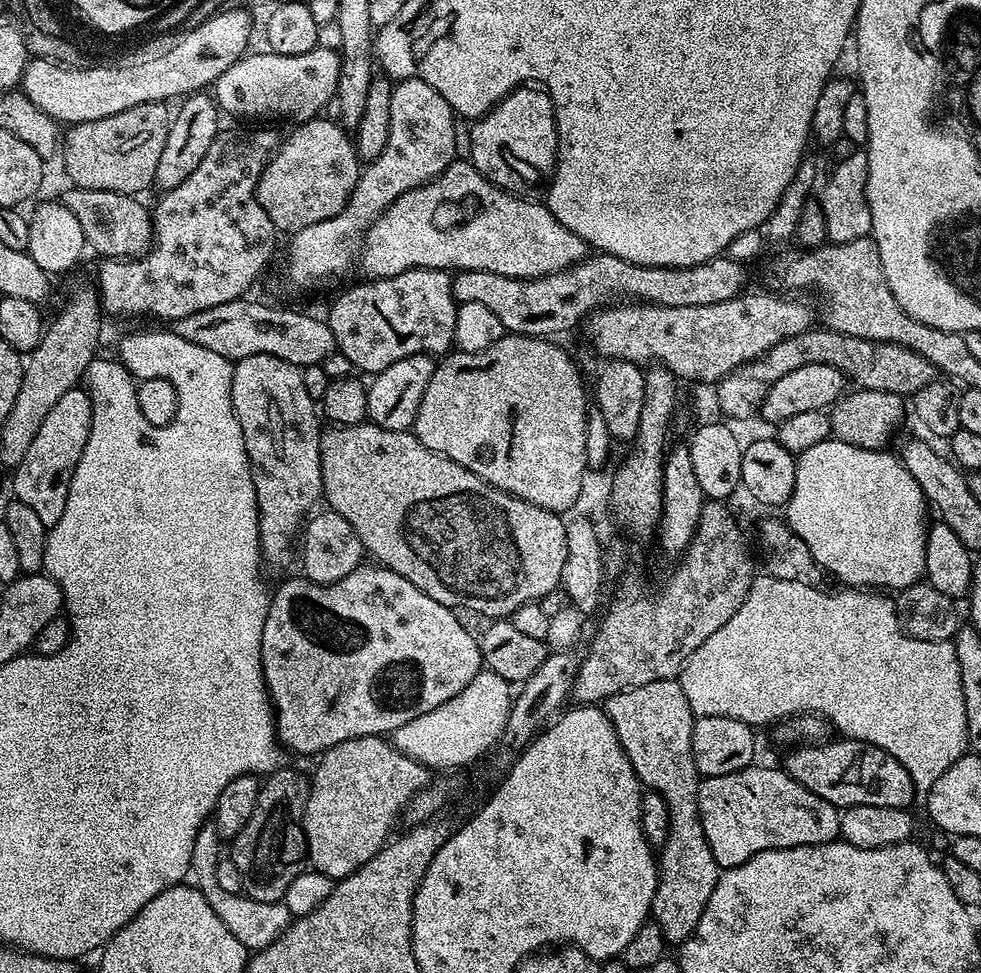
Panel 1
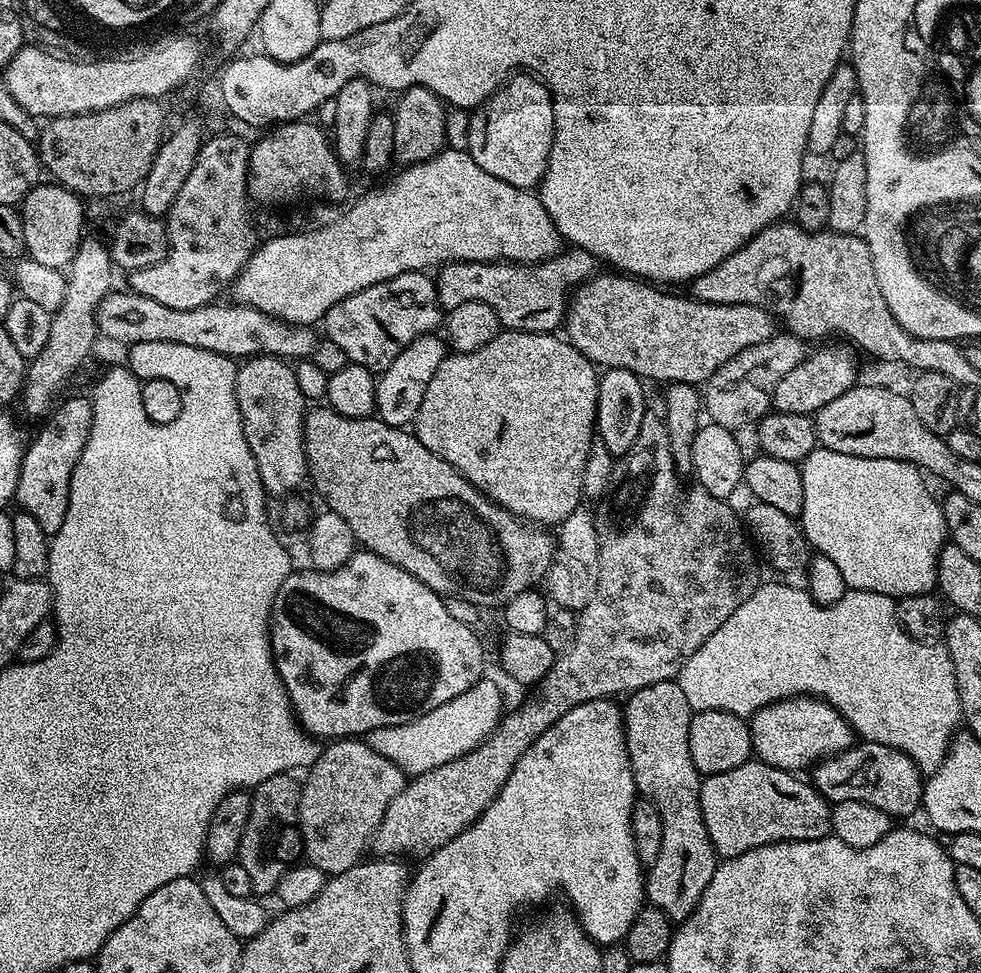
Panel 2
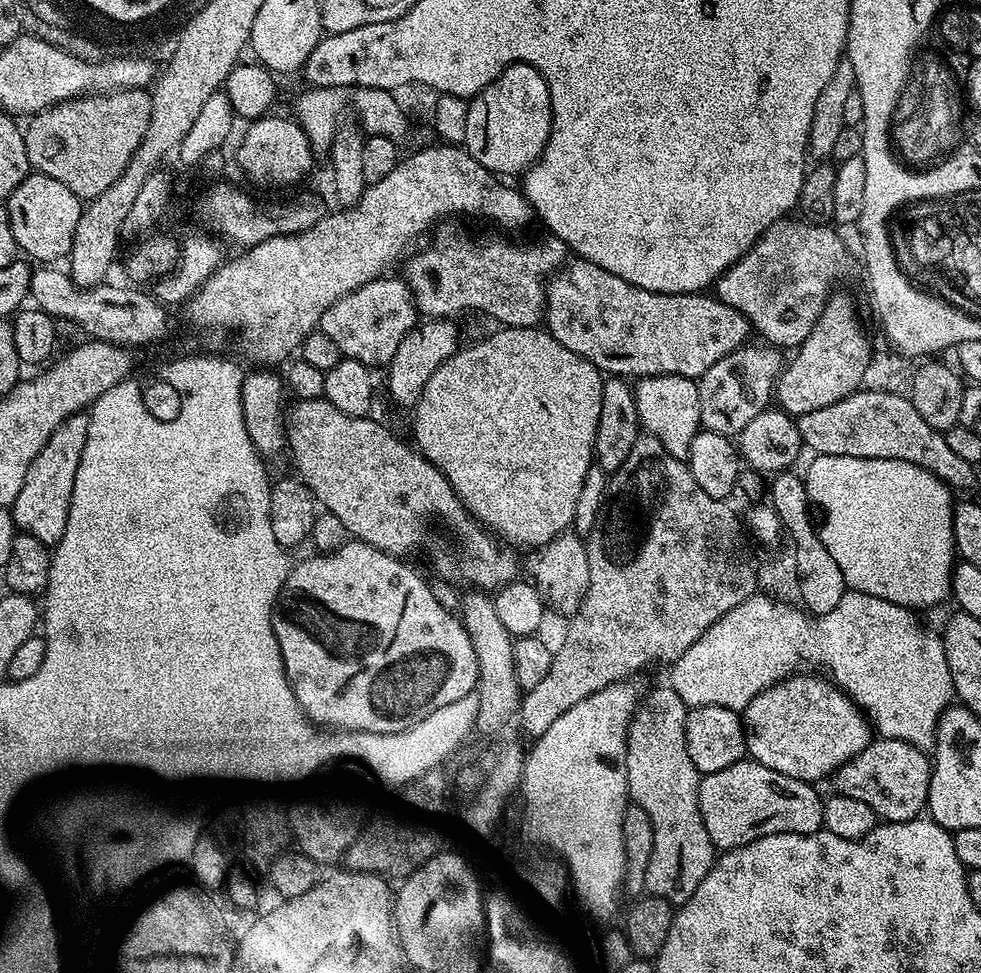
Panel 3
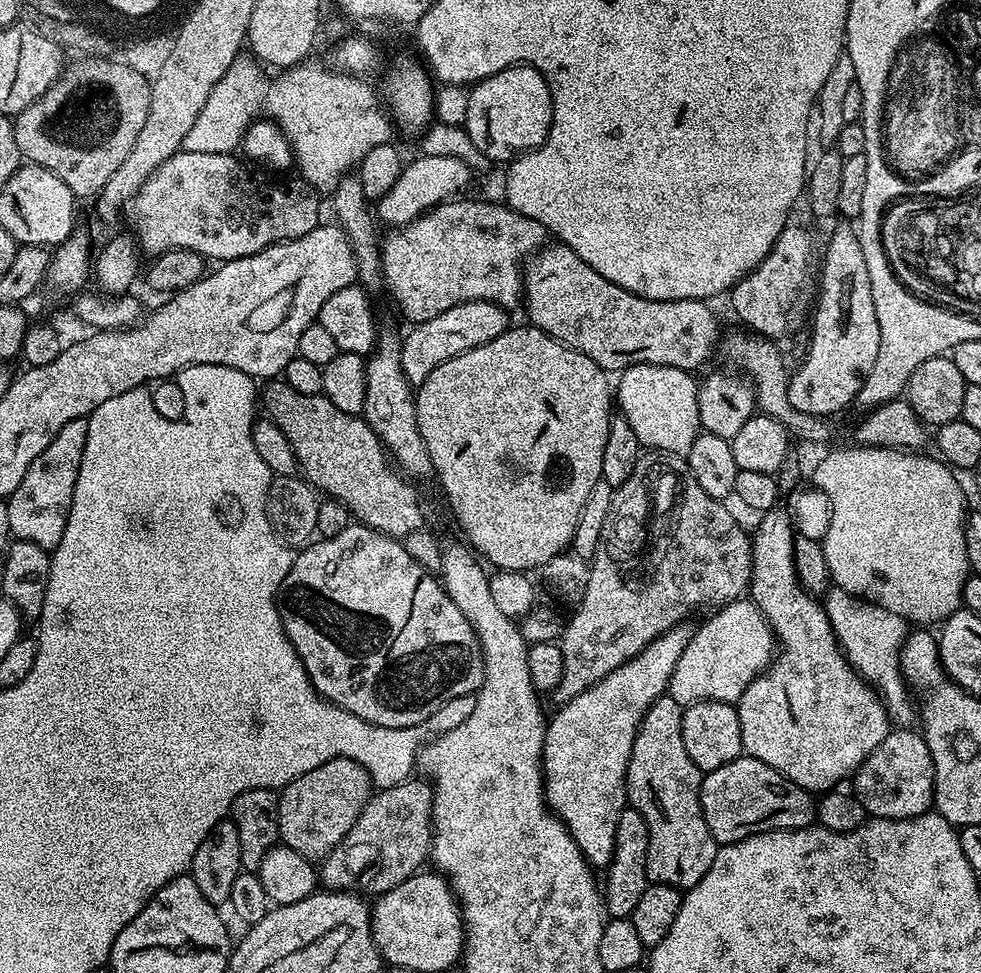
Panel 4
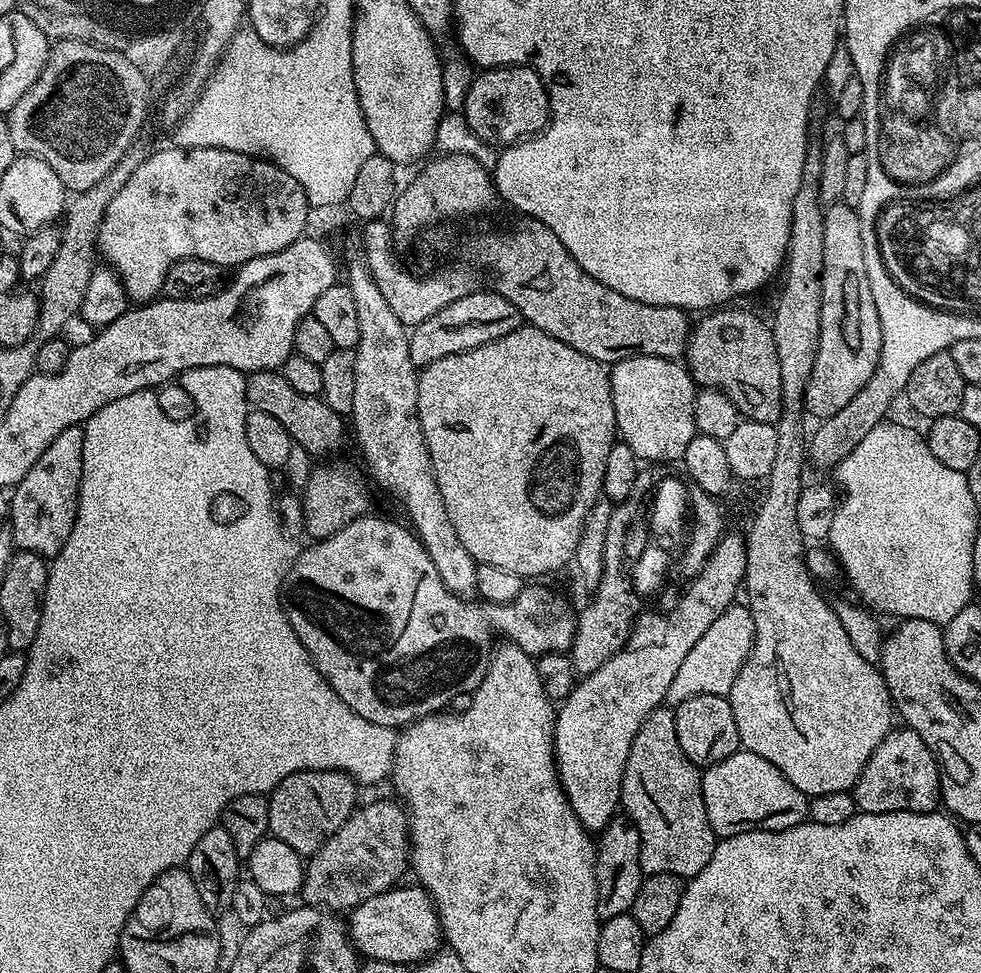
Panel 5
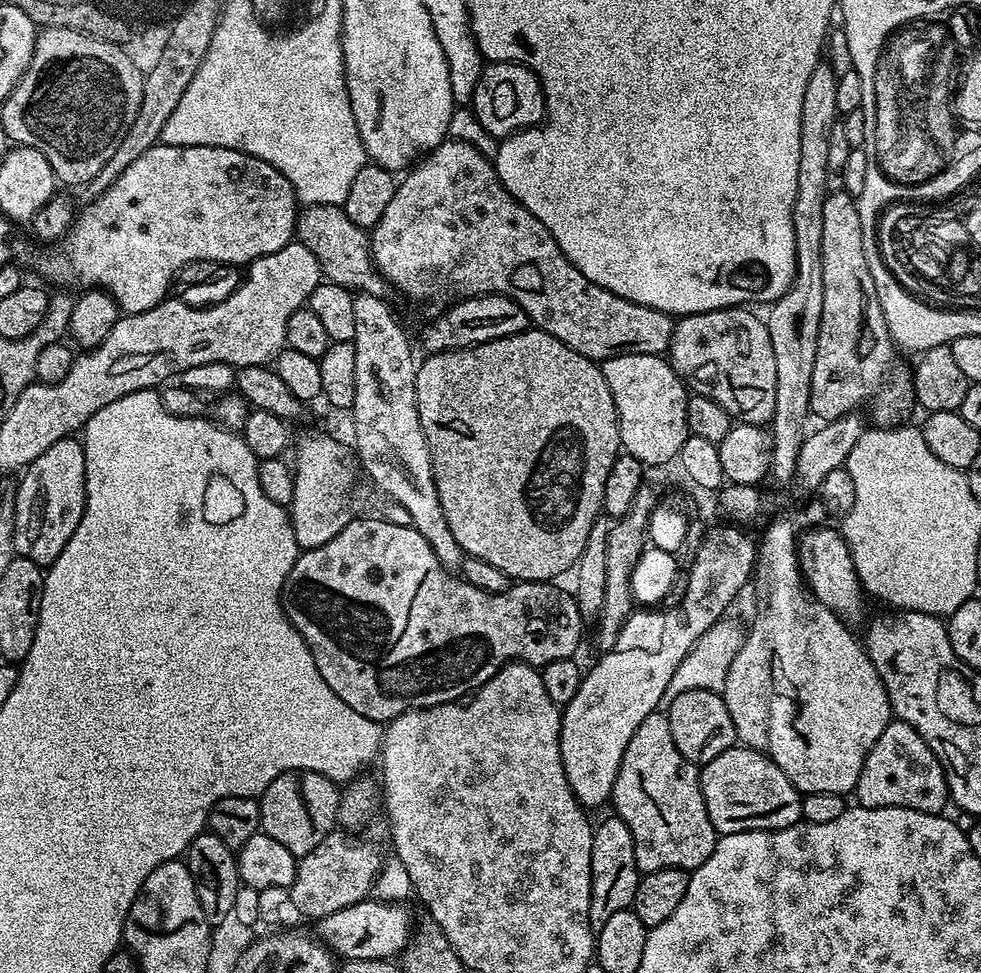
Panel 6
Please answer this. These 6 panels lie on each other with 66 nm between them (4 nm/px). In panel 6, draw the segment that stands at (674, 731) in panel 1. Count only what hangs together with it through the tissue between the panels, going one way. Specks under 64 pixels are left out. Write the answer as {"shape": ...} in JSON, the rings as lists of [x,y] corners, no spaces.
{"shape":[[[663,711],[651,712],[642,721],[642,726],[634,730],[634,738],[630,738],[626,754],[622,754],[622,766],[614,782],[610,804],[616,807],[613,808],[615,815],[620,816],[626,826],[630,826],[630,834],[634,834],[634,858],[641,873],[663,868],[691,870],[702,866],[702,862],[706,862],[714,850],[718,833],[710,822],[710,814],[702,798],[700,773],[697,765],[690,763],[680,753],[678,746],[674,746],[674,738],[670,738],[670,722]]]}

